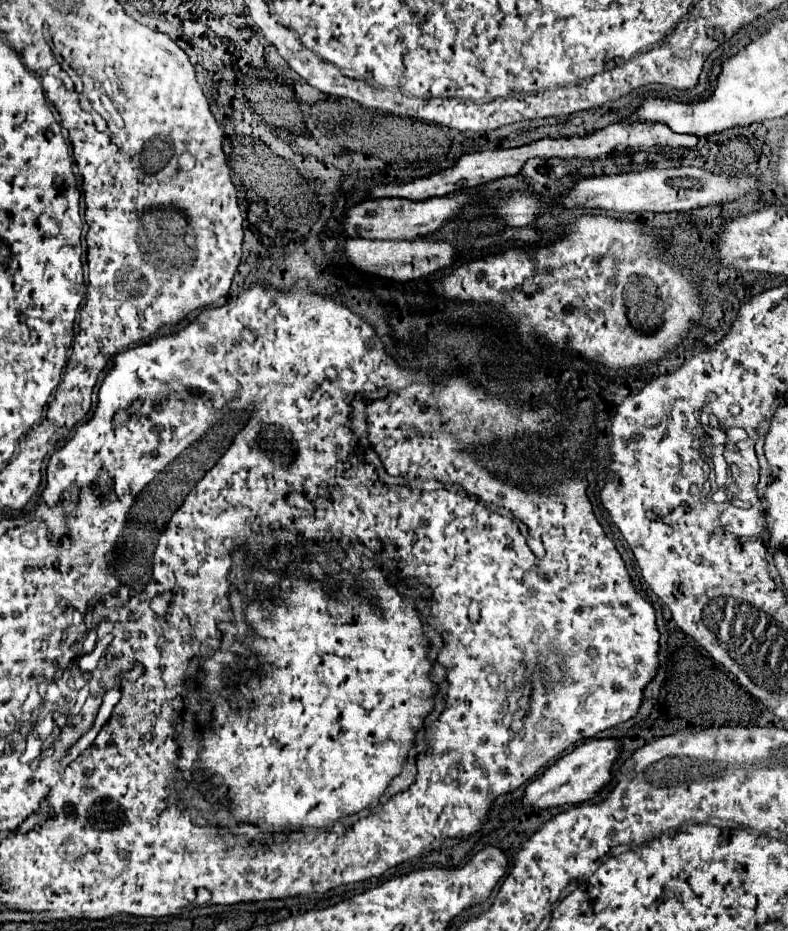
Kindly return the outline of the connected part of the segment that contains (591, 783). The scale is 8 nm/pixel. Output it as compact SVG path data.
M610 738L592 740L582 746L576 746L572 752L564 754L556 760L554 766L550 766L540 778L536 778L528 788L524 790L522 804L534 810L564 806L564 804L580 804L590 800L598 790L604 788L604 784L610 782L610 766L618 758L618 742Z

